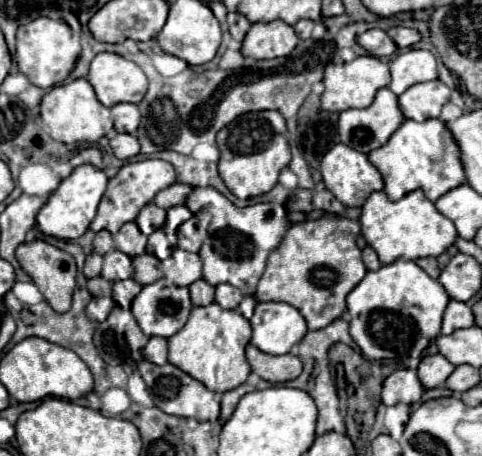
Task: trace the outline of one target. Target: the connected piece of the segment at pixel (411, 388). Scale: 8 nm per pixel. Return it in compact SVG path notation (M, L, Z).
M398 369L394 371L382 387L382 403L384 405L396 405L396 403L418 403L424 393L422 383L416 377L416 371L410 369Z

